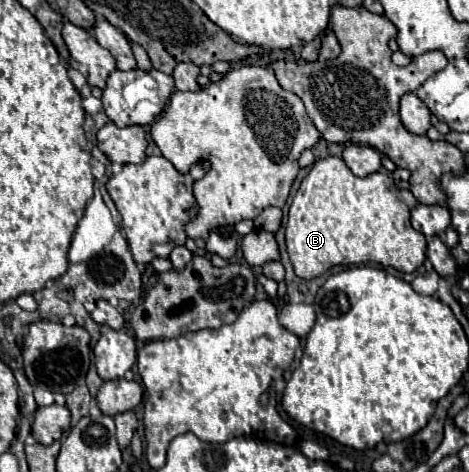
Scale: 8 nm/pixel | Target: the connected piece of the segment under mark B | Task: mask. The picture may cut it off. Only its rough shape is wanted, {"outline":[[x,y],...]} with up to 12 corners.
{"outline":[[317,160],[289,208],[295,274],[363,262],[415,272],[411,228],[386,170]]}

